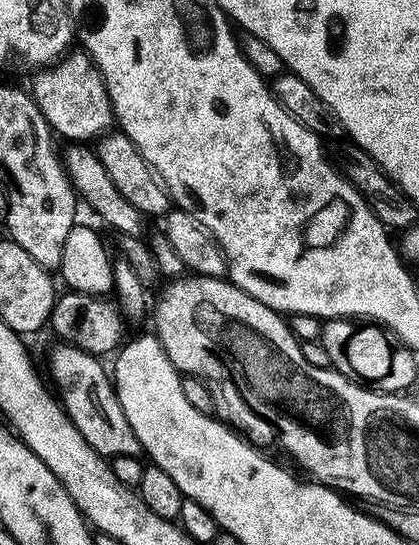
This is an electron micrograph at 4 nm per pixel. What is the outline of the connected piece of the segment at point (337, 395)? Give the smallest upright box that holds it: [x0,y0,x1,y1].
[155,277,353,438]

